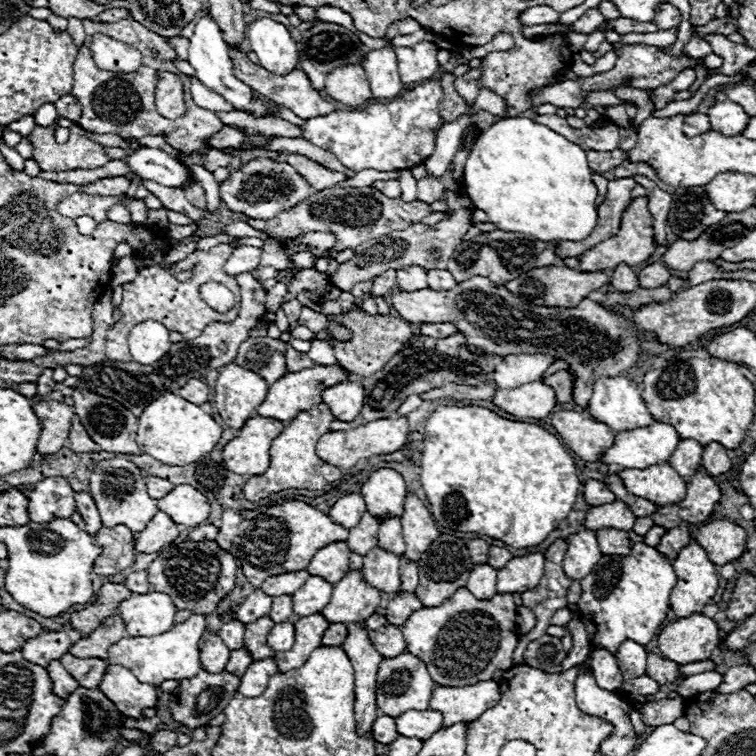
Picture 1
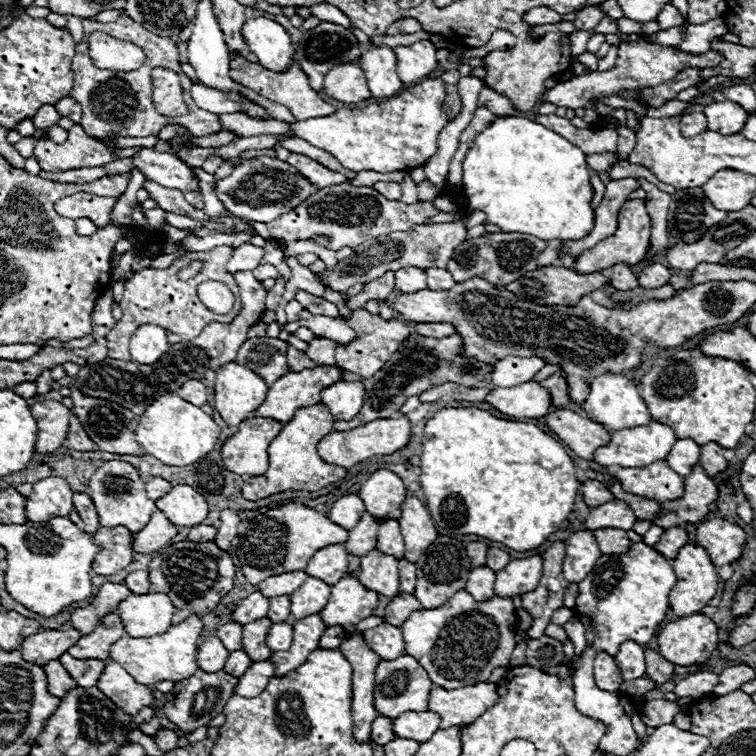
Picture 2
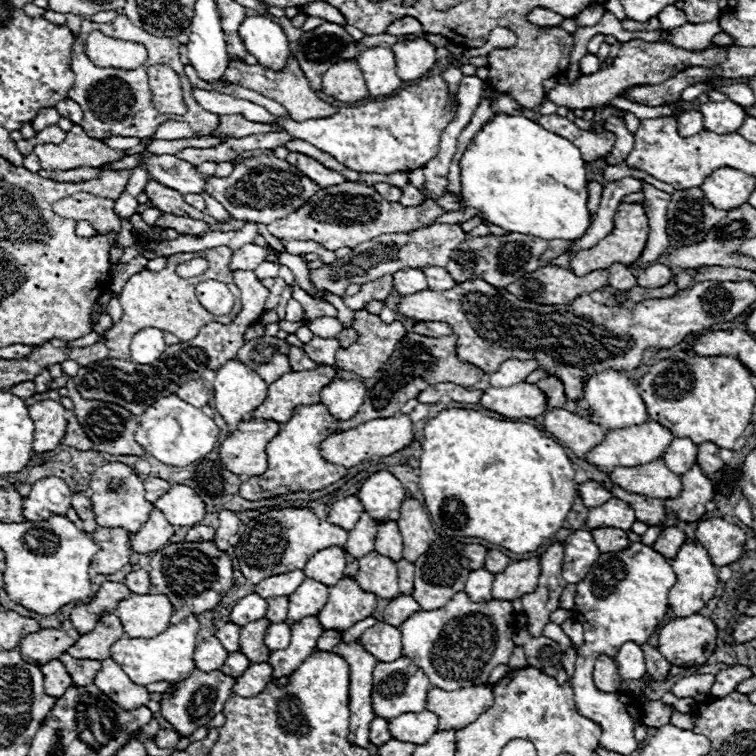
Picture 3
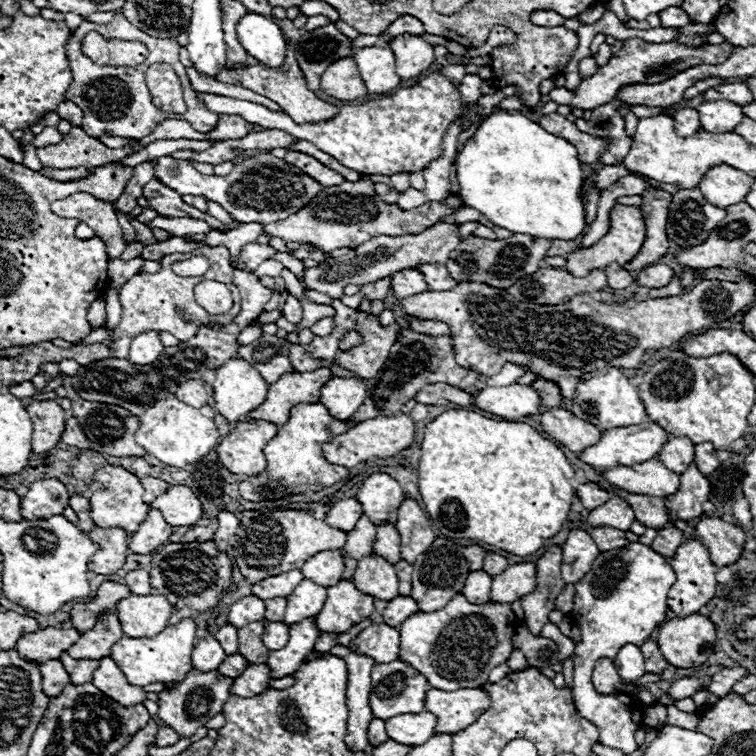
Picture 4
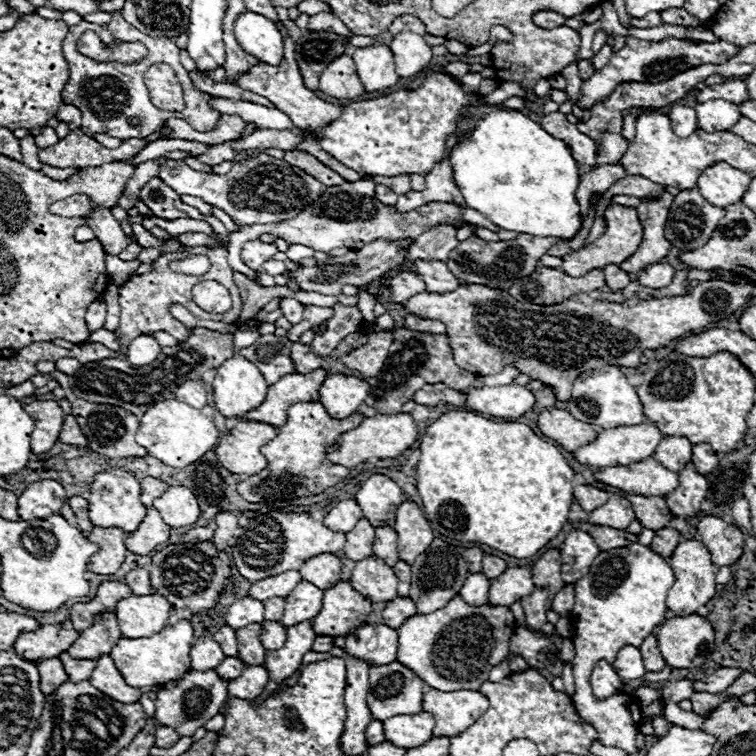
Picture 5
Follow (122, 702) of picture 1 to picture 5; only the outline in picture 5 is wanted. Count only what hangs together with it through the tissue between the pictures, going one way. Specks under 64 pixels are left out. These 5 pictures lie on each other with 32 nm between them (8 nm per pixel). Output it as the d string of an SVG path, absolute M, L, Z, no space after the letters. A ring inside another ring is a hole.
M102 654L100 658L96 658L96 668L92 670L88 682L98 690L102 690L104 694L108 694L110 698L116 698L118 702L136 702L140 696L140 690L124 682L124 678L118 674L108 654Z

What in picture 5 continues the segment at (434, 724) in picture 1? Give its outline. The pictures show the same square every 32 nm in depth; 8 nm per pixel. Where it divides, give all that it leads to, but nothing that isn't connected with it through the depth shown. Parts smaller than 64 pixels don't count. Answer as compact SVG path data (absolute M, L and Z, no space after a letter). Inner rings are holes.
M428 712L416 716L394 716L382 722L386 742L392 742L398 748L418 748L432 738L434 718Z

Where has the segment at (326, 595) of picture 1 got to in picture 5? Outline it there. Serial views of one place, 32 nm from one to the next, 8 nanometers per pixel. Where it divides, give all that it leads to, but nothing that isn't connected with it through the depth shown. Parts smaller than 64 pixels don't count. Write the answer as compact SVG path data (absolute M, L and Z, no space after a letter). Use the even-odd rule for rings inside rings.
M302 580L300 584L296 584L292 594L288 594L286 606L284 606L284 616L282 616L280 624L290 628L294 624L314 618L320 612L322 596L324 596L324 592L320 588Z

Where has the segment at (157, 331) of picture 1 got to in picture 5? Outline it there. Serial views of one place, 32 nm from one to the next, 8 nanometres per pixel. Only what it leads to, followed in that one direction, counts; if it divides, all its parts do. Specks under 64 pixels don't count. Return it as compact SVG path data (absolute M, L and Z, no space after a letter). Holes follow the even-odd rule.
M138 336L130 342L128 346L128 354L126 354L126 360L140 368L140 366L146 366L150 362L156 360L156 356L160 354L162 346L152 338L152 336Z

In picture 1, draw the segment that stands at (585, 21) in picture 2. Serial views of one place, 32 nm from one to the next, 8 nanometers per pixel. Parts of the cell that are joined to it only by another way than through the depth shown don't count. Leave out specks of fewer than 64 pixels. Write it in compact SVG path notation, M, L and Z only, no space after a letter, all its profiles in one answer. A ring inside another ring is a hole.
M590 8L572 24L572 28L576 32L594 32L602 24L602 20L604 20L604 16L600 14L600 10L598 8Z

